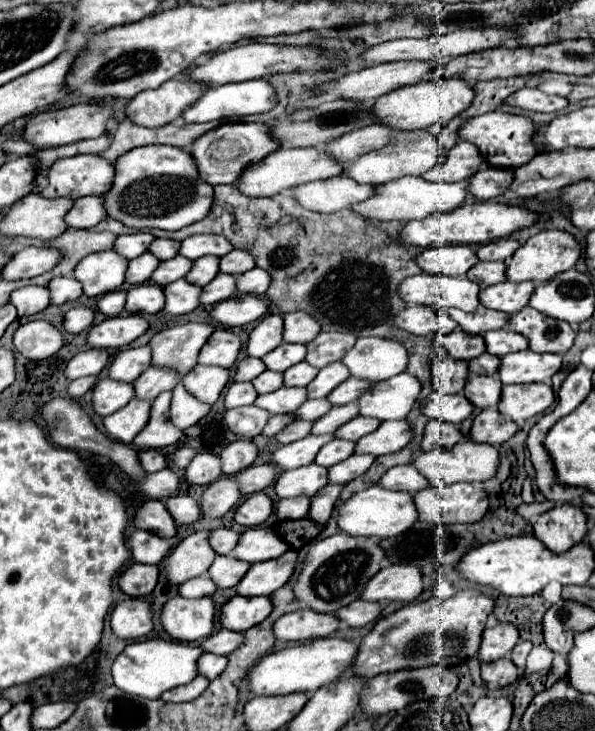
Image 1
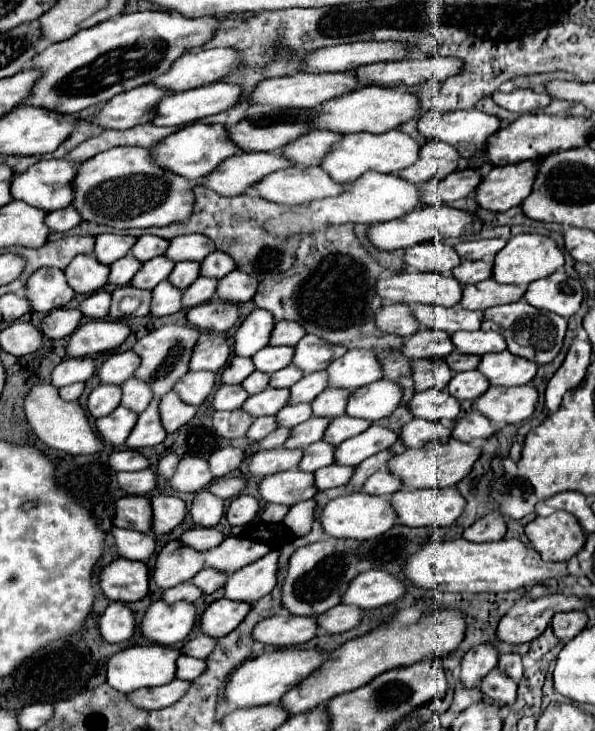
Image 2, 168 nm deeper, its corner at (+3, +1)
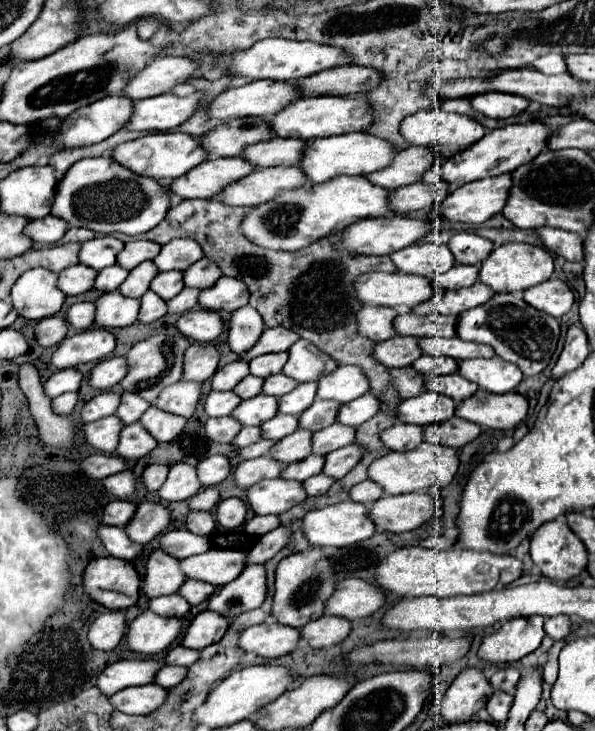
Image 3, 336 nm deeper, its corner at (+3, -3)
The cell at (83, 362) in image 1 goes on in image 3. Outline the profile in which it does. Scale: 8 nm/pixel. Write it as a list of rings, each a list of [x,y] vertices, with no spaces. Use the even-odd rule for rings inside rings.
[[[66,368],[66,370],[58,370],[58,372],[54,372],[48,380],[46,380],[46,384],[44,384],[44,390],[46,390],[46,394],[50,396],[50,398],[56,398],[56,396],[60,396],[60,394],[64,394],[64,392],[78,392],[78,388],[80,388],[80,384],[82,384],[82,372],[80,370],[76,370],[76,368]]]

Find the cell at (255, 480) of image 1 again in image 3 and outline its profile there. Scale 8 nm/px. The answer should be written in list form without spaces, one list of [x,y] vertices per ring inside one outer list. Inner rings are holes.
[[[204,488],[190,498],[190,510],[212,510],[220,502],[218,488]]]

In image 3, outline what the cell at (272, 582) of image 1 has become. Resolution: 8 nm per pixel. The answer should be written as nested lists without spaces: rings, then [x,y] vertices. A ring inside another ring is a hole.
[[[250,564],[230,584],[218,588],[210,600],[208,610],[234,618],[242,612],[262,606],[266,598],[266,568],[262,564]]]

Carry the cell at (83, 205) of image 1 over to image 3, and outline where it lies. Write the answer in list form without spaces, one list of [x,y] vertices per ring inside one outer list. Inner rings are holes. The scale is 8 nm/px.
[[[46,216],[40,220],[30,220],[26,226],[26,236],[30,236],[34,242],[46,242],[56,244],[68,230],[66,220],[58,220],[56,216]]]

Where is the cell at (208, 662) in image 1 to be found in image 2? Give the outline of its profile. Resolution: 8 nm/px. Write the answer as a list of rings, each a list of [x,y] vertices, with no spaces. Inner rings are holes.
[[[180,654],[180,658],[176,660],[176,678],[182,678],[182,680],[192,682],[194,678],[200,676],[200,672],[204,668],[206,668],[206,662],[204,660],[198,660],[198,658]]]

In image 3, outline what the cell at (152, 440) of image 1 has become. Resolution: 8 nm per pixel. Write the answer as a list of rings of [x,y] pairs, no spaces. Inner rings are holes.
[[[134,422],[122,428],[116,454],[122,456],[124,460],[138,460],[152,452],[156,446],[158,446],[156,438],[140,422]]]

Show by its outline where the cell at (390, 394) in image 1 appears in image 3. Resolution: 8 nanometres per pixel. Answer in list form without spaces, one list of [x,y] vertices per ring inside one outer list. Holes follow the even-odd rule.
[[[366,392],[364,396],[356,398],[354,402],[348,402],[344,406],[340,406],[338,422],[356,428],[356,426],[368,422],[378,412],[380,412],[380,400],[378,400],[378,396],[374,396],[372,392]]]

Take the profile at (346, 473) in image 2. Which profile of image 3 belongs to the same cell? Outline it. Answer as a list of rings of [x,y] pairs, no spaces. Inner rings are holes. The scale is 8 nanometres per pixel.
[[[318,474],[318,476],[312,476],[310,480],[304,482],[304,488],[308,492],[308,496],[322,496],[330,490],[330,486],[334,484],[336,480],[332,476],[326,476],[326,474]]]

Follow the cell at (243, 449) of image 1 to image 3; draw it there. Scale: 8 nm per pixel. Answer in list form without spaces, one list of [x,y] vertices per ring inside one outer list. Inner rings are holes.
[[[208,456],[196,468],[198,468],[198,478],[202,486],[216,486],[224,482],[232,470],[230,460],[226,456]]]

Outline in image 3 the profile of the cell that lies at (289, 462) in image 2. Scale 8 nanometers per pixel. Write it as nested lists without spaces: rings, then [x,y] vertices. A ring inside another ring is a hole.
[[[262,456],[262,458],[252,458],[252,460],[242,460],[236,470],[234,470],[234,476],[236,476],[236,484],[240,488],[250,488],[254,486],[258,480],[264,480],[264,478],[278,478],[282,474],[286,464],[278,462],[278,460],[272,460],[270,456]]]

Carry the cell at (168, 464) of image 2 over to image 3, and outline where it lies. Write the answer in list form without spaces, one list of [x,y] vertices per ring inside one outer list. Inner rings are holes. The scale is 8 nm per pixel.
[[[152,464],[144,470],[142,482],[148,490],[158,490],[164,484],[166,476],[168,476],[168,466],[166,464]]]

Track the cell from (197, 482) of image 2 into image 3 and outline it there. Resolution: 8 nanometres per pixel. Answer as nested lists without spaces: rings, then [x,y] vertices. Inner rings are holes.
[[[172,464],[166,482],[158,490],[162,498],[192,498],[202,488],[198,472],[190,464]]]

